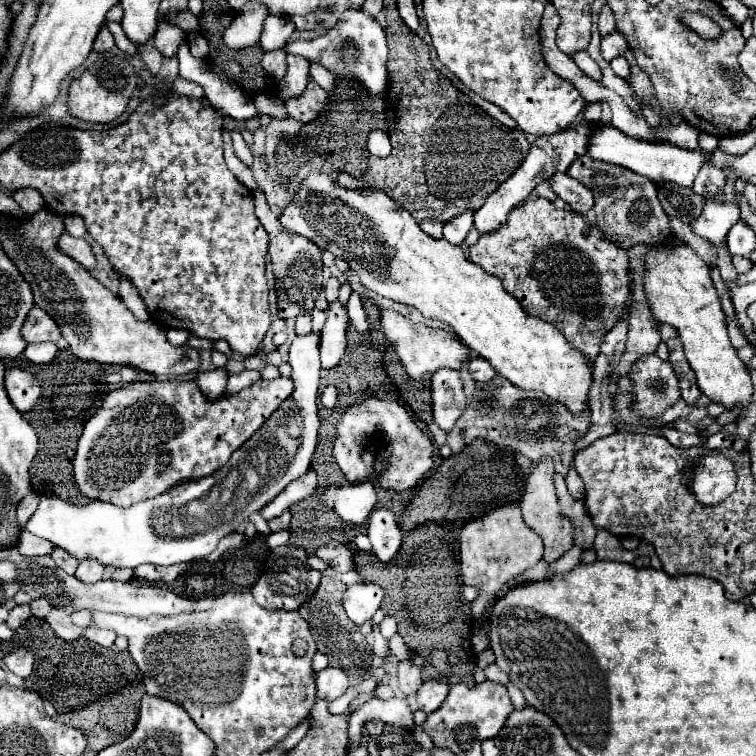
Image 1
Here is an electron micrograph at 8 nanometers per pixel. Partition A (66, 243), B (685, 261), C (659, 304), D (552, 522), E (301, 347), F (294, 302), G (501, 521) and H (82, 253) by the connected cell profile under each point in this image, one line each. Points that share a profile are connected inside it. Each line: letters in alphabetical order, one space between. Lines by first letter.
A H
B C
D
E
F
G

